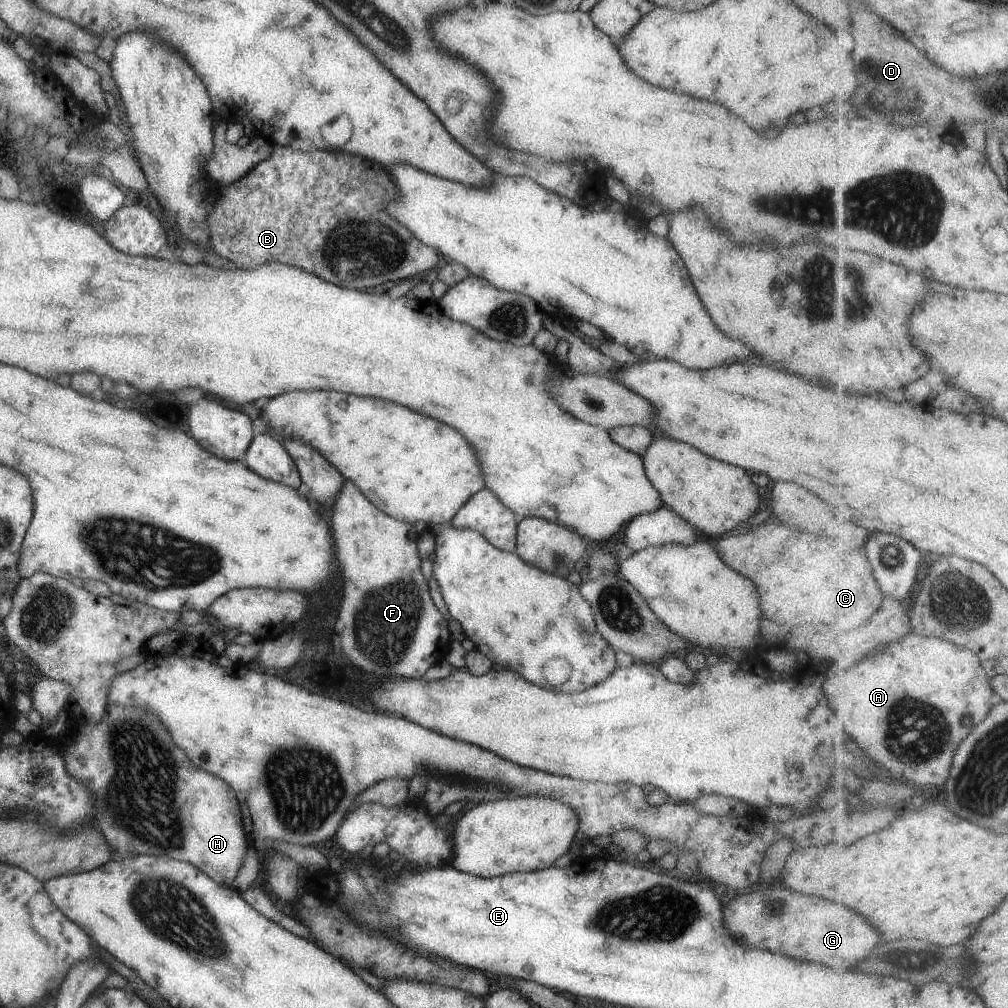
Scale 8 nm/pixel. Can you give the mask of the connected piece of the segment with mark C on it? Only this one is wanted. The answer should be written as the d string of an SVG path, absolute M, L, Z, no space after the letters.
M767 522L767 526L757 526L757 530L727 536L726 538L713 538L713 546L719 558L739 574L745 574L755 588L759 590L758 601L761 608L761 618L767 618L775 624L829 624L831 628L859 628L865 624L883 602L883 594L873 580L873 568L863 550L847 550L831 546L831 540L813 536L809 532L797 532L783 524Z

